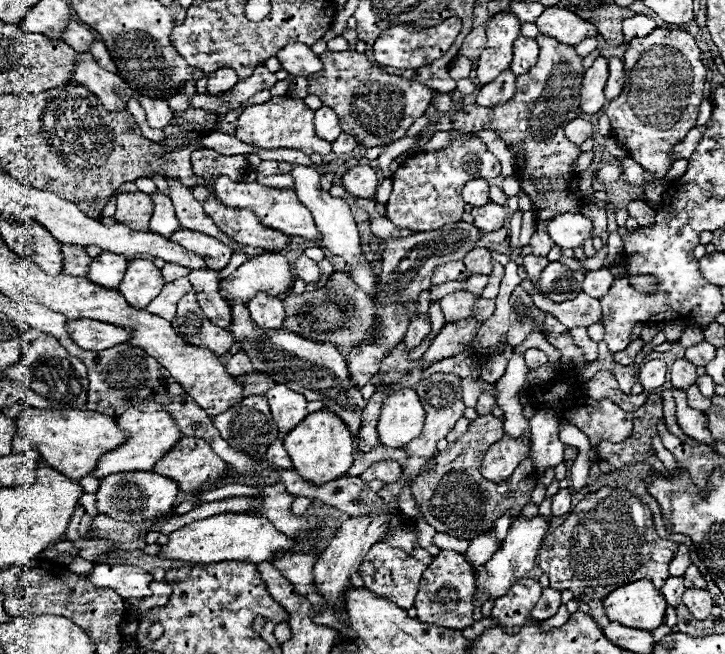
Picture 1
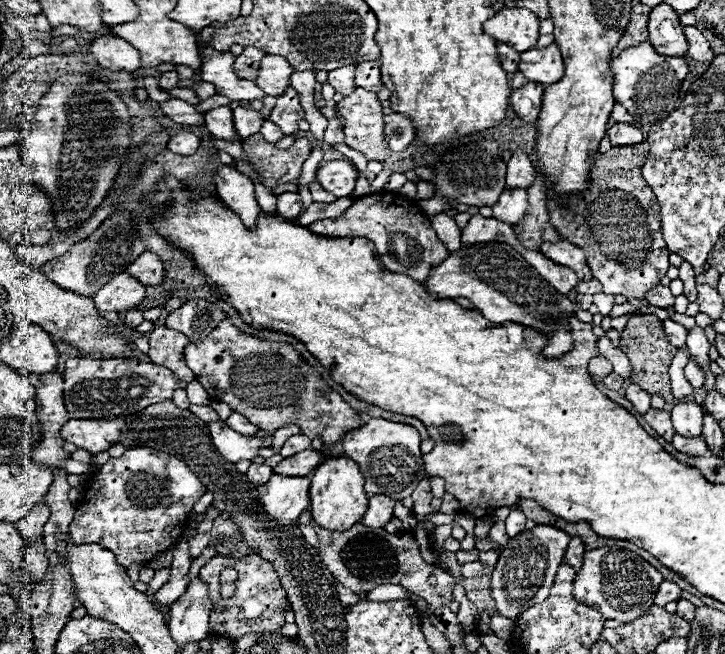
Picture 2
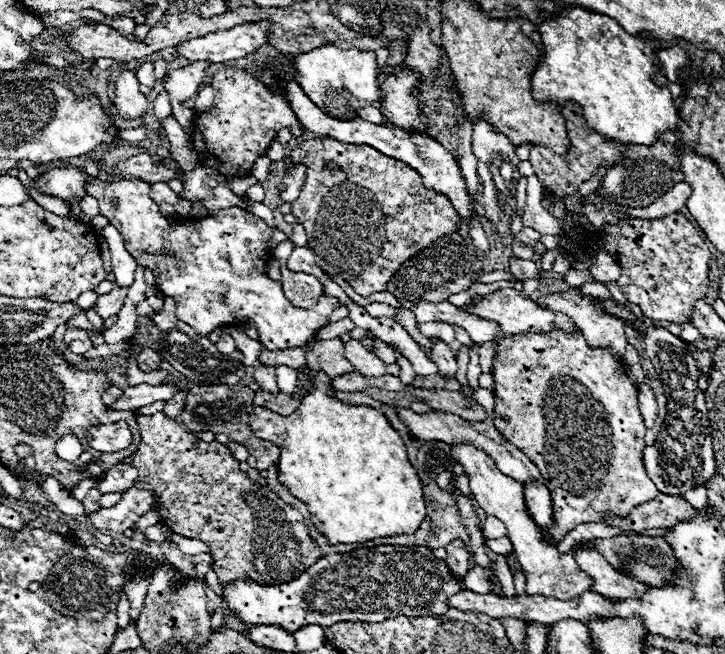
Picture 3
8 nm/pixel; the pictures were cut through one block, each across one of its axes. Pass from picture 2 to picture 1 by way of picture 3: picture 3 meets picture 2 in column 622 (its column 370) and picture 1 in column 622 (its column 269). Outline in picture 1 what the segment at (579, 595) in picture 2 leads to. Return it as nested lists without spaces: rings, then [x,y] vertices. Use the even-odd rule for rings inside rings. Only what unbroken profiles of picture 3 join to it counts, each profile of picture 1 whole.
[[[636,580],[610,592],[604,598],[604,610],[610,620],[628,628],[654,630],[664,622],[666,600],[650,580]]]

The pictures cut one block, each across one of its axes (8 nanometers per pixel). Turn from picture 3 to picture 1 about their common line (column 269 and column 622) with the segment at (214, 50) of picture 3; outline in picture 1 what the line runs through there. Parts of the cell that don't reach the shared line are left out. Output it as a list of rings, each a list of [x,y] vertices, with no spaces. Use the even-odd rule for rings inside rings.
[[[636,14],[632,18],[626,18],[622,22],[622,30],[624,30],[624,40],[630,42],[632,38],[642,38],[642,36],[648,36],[652,30],[656,28],[656,22],[648,16],[642,16],[642,14]]]

